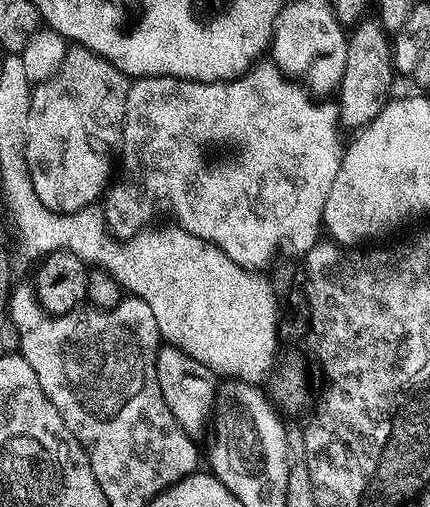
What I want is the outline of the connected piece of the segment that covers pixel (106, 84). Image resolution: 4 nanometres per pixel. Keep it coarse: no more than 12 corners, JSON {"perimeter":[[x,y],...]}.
{"perimeter":[[66,51],[23,116],[47,210],[106,195],[130,77]]}

